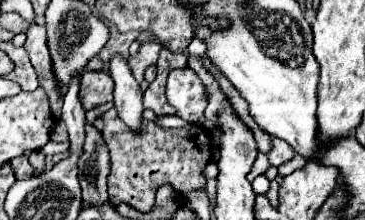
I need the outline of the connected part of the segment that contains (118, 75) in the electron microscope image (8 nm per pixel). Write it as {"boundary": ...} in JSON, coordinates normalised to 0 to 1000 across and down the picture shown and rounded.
{"boundary":[[[310,255],[299,273],[299,336],[315,373],[315,491],[332,545],[359,582],[381,591],[386,509],[392,509],[392,409],[370,364],[353,273],[337,255]]]}

